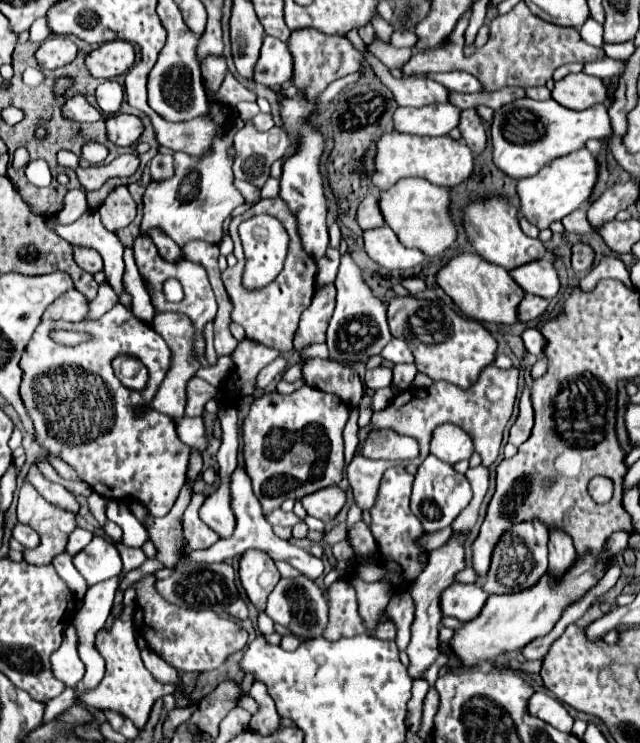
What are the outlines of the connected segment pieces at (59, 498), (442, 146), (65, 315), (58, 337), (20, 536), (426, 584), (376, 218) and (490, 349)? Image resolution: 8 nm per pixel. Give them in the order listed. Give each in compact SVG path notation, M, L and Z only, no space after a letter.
M36 465L30 467L30 471L28 471L28 481L32 483L32 487L34 487L46 501L50 501L50 503L54 503L54 505L58 505L58 507L62 507L62 509L68 509L68 511L72 511L72 513L78 513L78 509L80 509L78 499L76 499L72 493L68 493L62 485L50 483L50 481L38 471Z
M384 133L376 141L376 157L374 157L374 173L372 183L384 191L392 187L402 177L422 177L440 187L454 187L466 181L472 173L472 151L464 141L454 141L446 137L418 137L408 133Z
M73 288L66 291L64 295L60 295L60 299L56 299L54 303L50 303L42 315L42 321L46 319L64 319L69 322L79 322L84 319L88 311L88 303L84 299L84 295L80 295L78 291Z
M56 331L52 339L54 339L54 341L58 341L58 343L62 343L62 345L78 345L78 343L86 341L86 339L88 339L88 335L70 333L70 331Z
M18 523L16 527L14 527L14 539L16 541L20 541L24 547L28 547L28 549L32 549L32 547L36 547L38 543L40 543L40 537L38 537L38 533L32 529L32 527L28 527L28 525L22 525L22 523Z
M468 531L452 533L452 537L442 547L430 551L426 569L420 573L420 579L416 579L416 583L412 583L412 587L410 587L410 593L416 599L416 619L412 623L412 641L406 649L408 657L410 657L408 671L410 671L412 679L420 679L422 671L428 665L432 665L434 659L438 657L438 631L440 631L440 621L442 621L440 597L450 585L456 583L456 575L466 567L466 561L464 561L466 539L468 539Z
M368 195L362 199L362 203L358 205L356 221L362 231L384 225L384 217L380 217L380 209L378 209L378 195Z
M412 295L394 297L388 303L388 325L390 325L390 333L394 337L416 345L416 369L434 381L442 379L442 381L454 383L458 387L470 387L478 379L480 371L486 365L490 365L496 357L496 339L486 331L486 327L474 319L460 317L452 307L448 307L446 303L440 303L440 301L416 299Z

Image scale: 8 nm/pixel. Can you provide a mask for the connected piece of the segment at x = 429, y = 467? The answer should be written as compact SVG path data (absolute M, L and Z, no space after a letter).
M428 455L424 463L418 467L418 473L414 477L412 499L410 499L410 509L422 521L424 529L432 533L452 525L452 521L468 507L470 501L472 501L472 487L466 475L458 473L452 465L440 461L438 457Z

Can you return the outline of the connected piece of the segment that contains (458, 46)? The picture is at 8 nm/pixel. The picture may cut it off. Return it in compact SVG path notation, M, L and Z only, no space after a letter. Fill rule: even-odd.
M520 1L508 15L498 15L490 23L490 37L484 43L484 47L478 47L470 57L464 55L464 37L456 35L456 31L464 31L462 27L468 25L468 21L460 19L454 27L454 31L448 35L444 45L438 45L434 49L422 51L412 55L404 65L404 75L428 75L428 73L442 73L442 71L468 71L476 75L486 91L498 91L506 85L518 85L518 87L530 87L530 85L544 85L552 71L564 63L586 63L592 59L606 57L602 49L592 47L584 43L576 29L572 27L552 27L552 23L542 21L540 17L532 15L524 1ZM460 23L460 29L458 29Z

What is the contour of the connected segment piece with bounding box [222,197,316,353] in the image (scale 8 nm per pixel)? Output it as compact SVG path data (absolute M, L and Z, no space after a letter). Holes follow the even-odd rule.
M278 197L276 199L262 199L258 205L254 205L246 213L242 213L242 215L232 219L230 237L234 241L234 255L238 259L238 265L232 267L232 269L222 271L222 281L224 281L224 287L226 287L230 303L232 303L232 321L244 327L248 339L254 339L254 341L258 341L262 345L274 347L274 349L278 349L282 353L290 353L292 351L294 333L298 329L300 315L302 315L302 311L306 307L310 307L314 291L316 291L316 287L314 287L316 261L310 255L306 255L304 249L300 247L300 237L296 235L296 219L294 219L294 215L288 211L288 207ZM258 213L268 213L272 217L278 217L278 221L282 221L284 229L290 235L290 247L288 247L284 269L274 279L274 283L270 283L268 287L264 287L260 291L244 291L244 287L240 285L240 275L242 275L242 269L244 269L244 253L242 253L242 245L240 245L240 237L238 237L238 225L242 221L246 221L248 217L254 217Z

